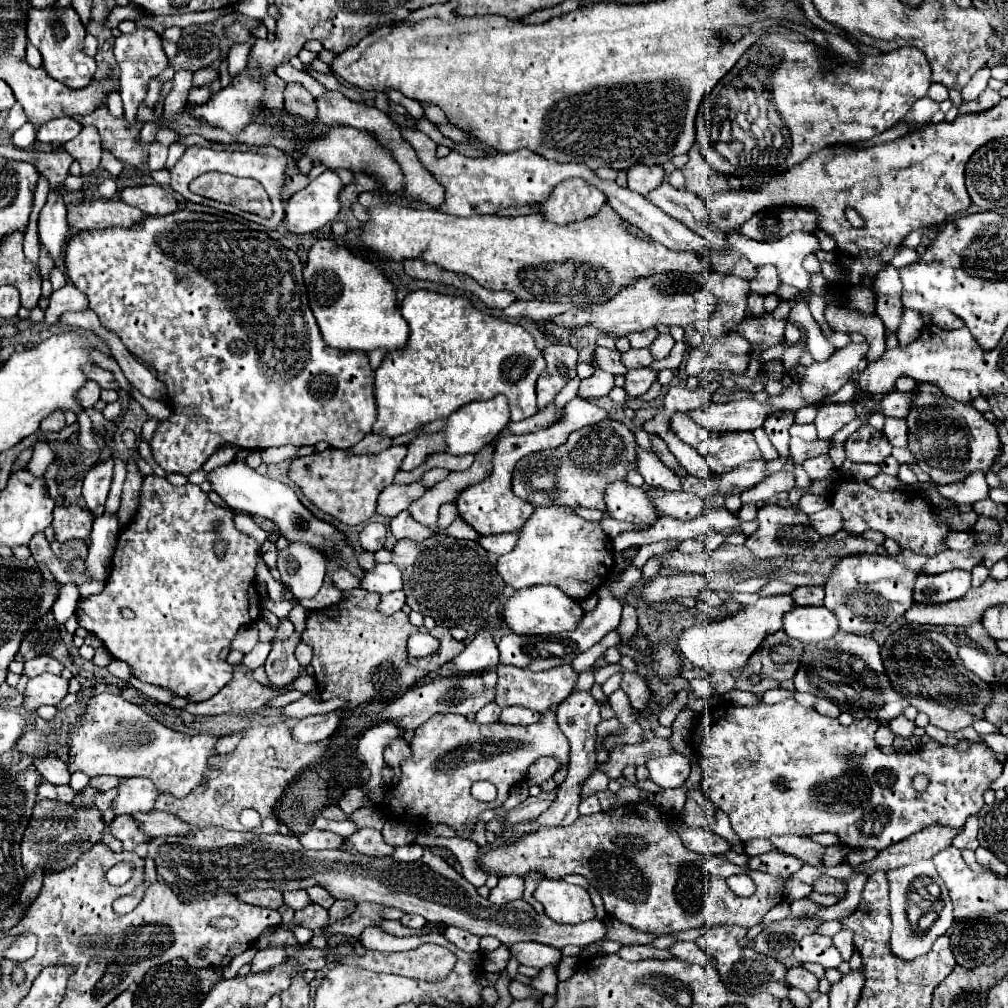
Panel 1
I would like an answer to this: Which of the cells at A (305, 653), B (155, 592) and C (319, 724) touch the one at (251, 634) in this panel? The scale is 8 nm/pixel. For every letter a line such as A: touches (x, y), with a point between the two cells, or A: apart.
A: apart
B: touches (232, 640)
C: apart

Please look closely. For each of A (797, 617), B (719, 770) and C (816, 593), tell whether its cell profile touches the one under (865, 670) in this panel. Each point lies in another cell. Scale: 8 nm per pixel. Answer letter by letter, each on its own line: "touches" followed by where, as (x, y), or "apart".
A: touches (822, 640)
B: touches (867, 716)
C: apart

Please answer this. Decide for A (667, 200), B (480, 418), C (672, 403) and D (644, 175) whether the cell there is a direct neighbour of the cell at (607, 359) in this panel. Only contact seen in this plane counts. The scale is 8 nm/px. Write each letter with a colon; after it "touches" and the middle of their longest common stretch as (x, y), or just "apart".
A: apart
B: apart
C: apart
D: apart

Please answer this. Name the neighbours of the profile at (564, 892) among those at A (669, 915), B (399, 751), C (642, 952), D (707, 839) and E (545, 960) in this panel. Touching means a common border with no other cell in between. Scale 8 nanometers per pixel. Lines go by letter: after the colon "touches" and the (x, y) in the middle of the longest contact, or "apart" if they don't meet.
A: touches (552, 878)
B: apart
C: apart
D: apart
E: apart

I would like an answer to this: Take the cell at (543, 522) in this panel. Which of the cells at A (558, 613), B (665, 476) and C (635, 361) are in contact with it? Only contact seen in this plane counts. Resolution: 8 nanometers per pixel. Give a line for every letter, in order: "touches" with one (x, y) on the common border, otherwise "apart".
A: touches (553, 584)
B: apart
C: apart

